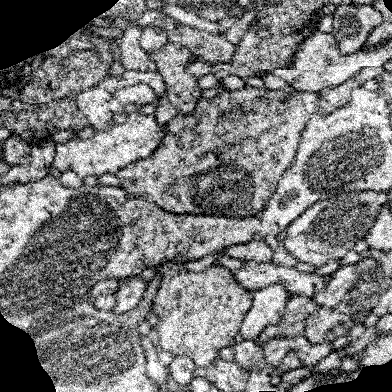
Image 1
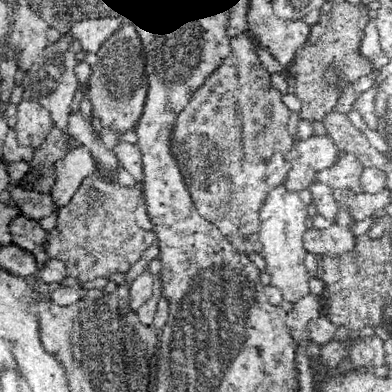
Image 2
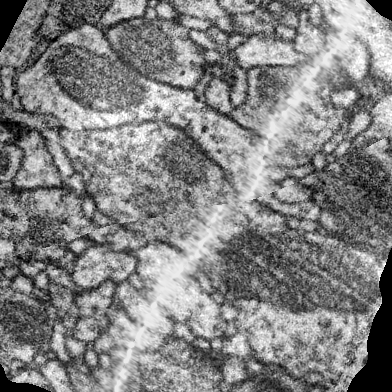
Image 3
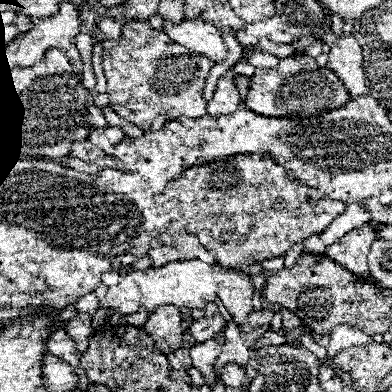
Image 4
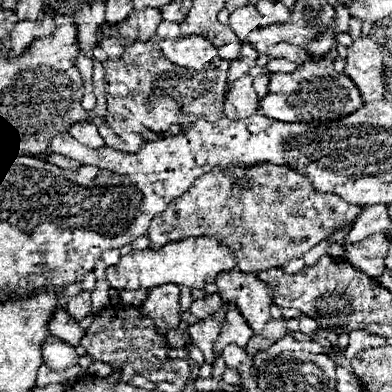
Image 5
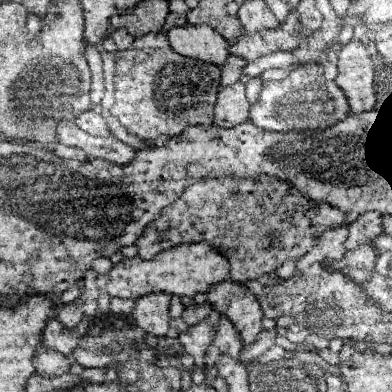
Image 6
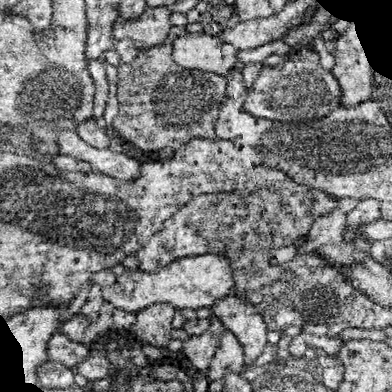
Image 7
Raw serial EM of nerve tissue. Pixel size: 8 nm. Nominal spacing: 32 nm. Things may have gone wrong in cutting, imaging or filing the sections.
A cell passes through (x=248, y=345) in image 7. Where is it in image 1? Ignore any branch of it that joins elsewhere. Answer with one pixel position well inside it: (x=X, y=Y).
(x=182, y=90)

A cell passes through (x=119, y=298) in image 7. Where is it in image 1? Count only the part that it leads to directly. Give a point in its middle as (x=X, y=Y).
(x=108, y=151)

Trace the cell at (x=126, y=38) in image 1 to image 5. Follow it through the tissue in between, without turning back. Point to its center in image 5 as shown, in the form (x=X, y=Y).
(x=204, y=333)

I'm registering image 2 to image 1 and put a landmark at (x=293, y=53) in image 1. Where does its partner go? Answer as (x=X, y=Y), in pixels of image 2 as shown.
(x=299, y=60)

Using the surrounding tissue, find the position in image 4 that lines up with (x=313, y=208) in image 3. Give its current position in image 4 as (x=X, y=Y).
(x=83, y=147)

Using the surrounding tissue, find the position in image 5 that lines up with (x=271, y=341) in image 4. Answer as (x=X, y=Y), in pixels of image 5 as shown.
(x=289, y=346)

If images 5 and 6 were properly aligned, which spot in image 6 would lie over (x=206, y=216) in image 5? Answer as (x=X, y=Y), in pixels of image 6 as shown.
(x=197, y=224)

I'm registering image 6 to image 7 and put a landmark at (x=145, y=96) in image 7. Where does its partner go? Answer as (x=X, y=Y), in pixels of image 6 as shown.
(x=141, y=84)

